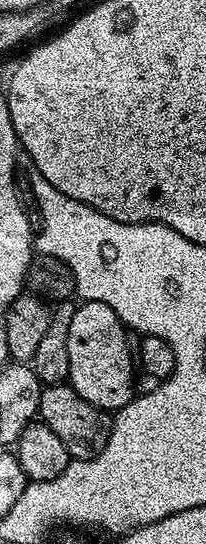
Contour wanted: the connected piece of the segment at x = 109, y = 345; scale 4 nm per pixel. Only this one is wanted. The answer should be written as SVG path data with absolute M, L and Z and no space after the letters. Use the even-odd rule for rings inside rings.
M101 301L80 302L69 321L69 386L100 411L119 411L137 394L137 367L127 335L128 328L123 326L117 313Z

